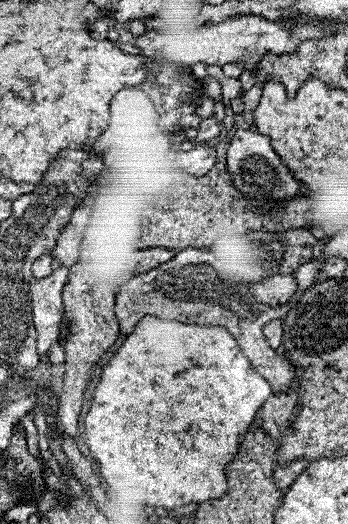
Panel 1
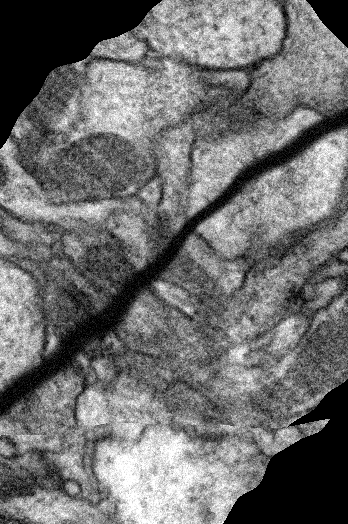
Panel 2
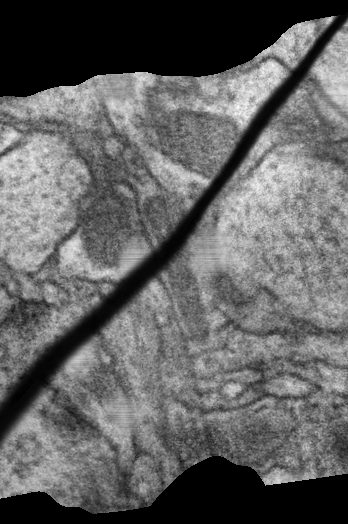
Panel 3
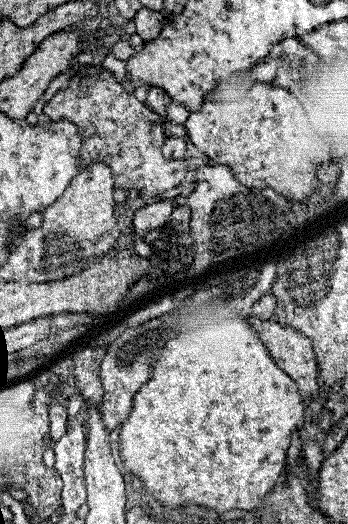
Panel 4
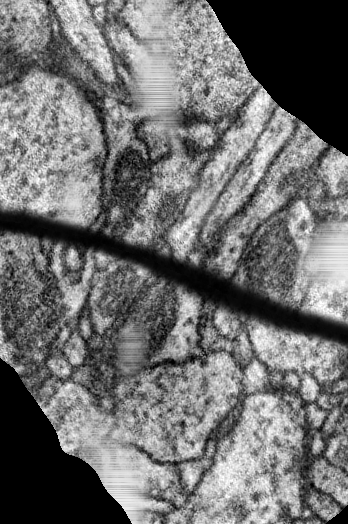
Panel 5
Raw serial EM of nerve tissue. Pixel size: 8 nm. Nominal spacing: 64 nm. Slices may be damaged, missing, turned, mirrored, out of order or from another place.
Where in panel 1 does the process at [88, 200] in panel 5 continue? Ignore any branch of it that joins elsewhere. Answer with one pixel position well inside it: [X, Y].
[168, 415]

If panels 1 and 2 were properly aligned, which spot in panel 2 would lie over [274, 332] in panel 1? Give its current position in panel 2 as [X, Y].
[153, 189]

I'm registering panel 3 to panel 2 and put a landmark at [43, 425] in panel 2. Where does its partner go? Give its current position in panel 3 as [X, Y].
[22, 355]

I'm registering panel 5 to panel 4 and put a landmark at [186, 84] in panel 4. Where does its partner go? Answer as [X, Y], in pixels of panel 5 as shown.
[258, 412]

